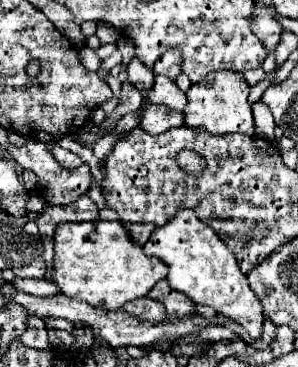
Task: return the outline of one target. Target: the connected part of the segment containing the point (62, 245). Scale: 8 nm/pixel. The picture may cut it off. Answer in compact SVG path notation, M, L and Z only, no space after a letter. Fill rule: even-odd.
M119 221L59 223L55 227L55 257L51 281L67 297L81 299L105 311L117 311L125 303L145 297L153 285L167 277L167 267L155 257L147 257L137 247Z

